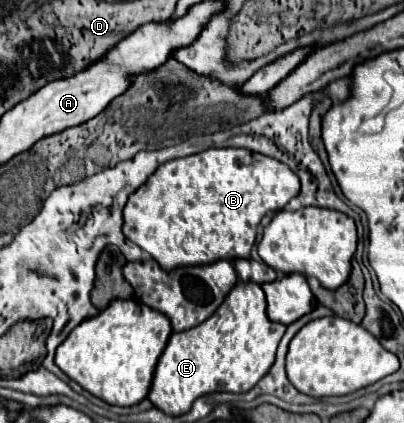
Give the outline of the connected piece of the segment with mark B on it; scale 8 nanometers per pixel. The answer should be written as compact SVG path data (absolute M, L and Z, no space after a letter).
M210 148L200 154L176 158L156 168L154 176L130 194L124 208L124 236L148 252L164 270L202 266L216 260L248 258L264 214L282 210L300 190L300 180L286 164L240 148Z

